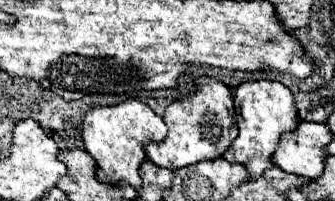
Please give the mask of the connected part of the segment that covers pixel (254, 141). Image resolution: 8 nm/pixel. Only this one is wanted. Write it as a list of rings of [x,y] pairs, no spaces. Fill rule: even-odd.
[[[254,81],[254,83],[242,83],[234,89],[234,105],[240,133],[228,147],[228,153],[224,153],[224,159],[230,163],[244,165],[246,171],[254,179],[258,179],[264,175],[266,169],[274,167],[272,155],[278,149],[282,135],[294,131],[300,123],[294,97],[292,91],[278,81]]]

